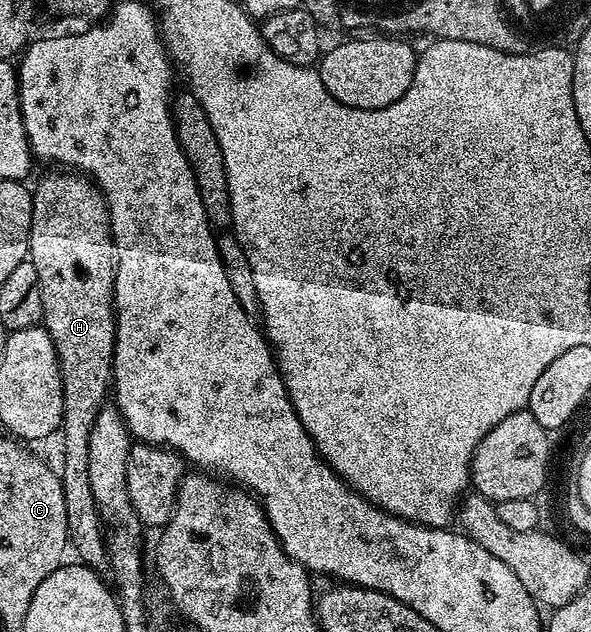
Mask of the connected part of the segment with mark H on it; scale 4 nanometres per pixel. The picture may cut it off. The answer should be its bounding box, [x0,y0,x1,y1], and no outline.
[28,172,116,581]

